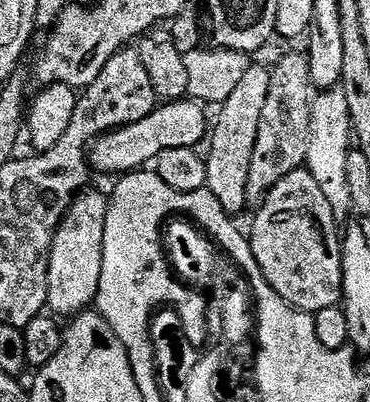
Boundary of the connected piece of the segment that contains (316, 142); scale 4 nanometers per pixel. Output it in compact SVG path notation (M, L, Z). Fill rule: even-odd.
M341 88L321 91L310 104L310 135L305 169L316 179L316 185L324 191L328 204L332 204L335 218L339 220L345 220L352 214L352 196L348 189L348 156L351 149L352 127L345 92Z

